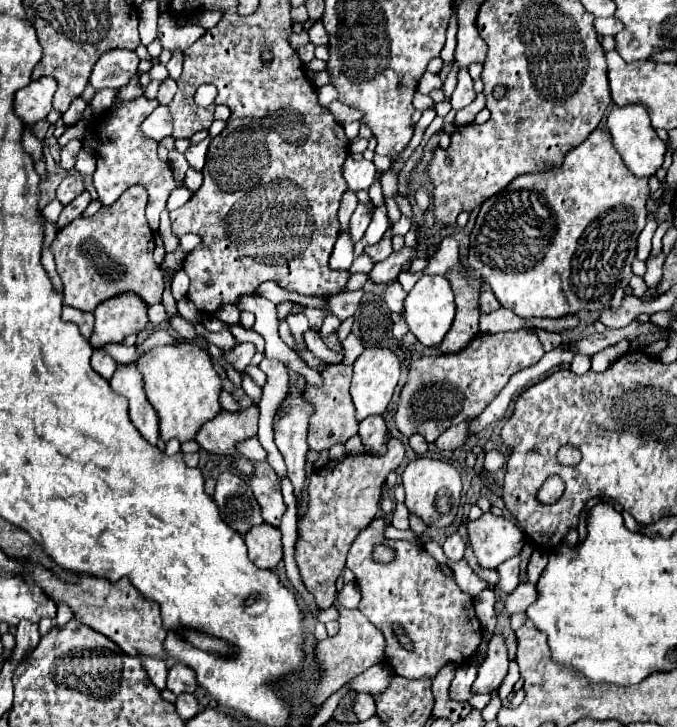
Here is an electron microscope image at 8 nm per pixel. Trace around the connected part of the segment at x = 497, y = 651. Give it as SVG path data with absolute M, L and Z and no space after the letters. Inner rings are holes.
M494 635L488 643L488 653L478 667L478 677L472 685L472 693L496 693L508 673L508 653L502 635Z

